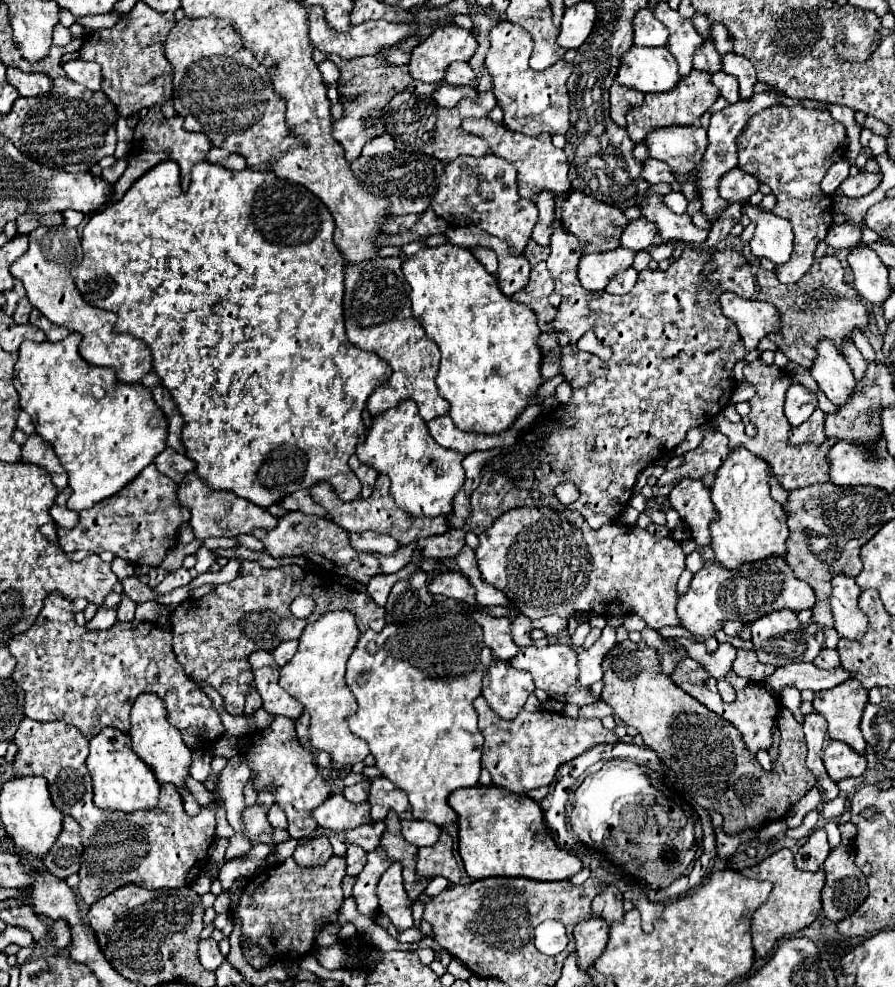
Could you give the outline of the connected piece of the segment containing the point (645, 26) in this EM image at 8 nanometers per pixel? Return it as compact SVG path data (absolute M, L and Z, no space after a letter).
M650 9L638 11L638 15L634 15L632 25L634 25L634 45L642 47L666 45L668 29L650 13Z

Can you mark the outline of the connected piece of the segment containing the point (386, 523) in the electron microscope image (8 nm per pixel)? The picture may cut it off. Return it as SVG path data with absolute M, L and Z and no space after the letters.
M380 475L376 479L376 485L374 485L374 491L368 499L354 499L352 503L346 503L346 501L340 501L330 483L316 483L312 489L310 489L310 495L312 499L324 507L326 515L338 523L342 529L346 529L348 533L356 533L356 531L376 531L376 533L386 533L390 537L394 537L400 545L406 545L406 543L412 543L414 539L424 539L424 537L430 537L430 535L440 535L446 531L446 517L410 517L406 515L404 511L400 511L390 493L388 493L388 477L386 475Z

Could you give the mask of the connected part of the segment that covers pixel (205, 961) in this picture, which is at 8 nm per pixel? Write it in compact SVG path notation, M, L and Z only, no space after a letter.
M212 939L200 941L198 955L200 955L200 963L202 963L204 969L208 969L208 971L216 971L216 969L222 965L222 961L226 959L226 957L220 953L218 943L214 943Z

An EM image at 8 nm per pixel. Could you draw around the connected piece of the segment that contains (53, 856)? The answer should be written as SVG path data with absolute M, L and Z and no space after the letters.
M66 815L60 837L52 845L50 853L44 857L44 865L48 873L60 879L66 879L72 873L78 873L82 863L82 853L84 853L80 837L82 837L82 831L78 827L78 821Z

